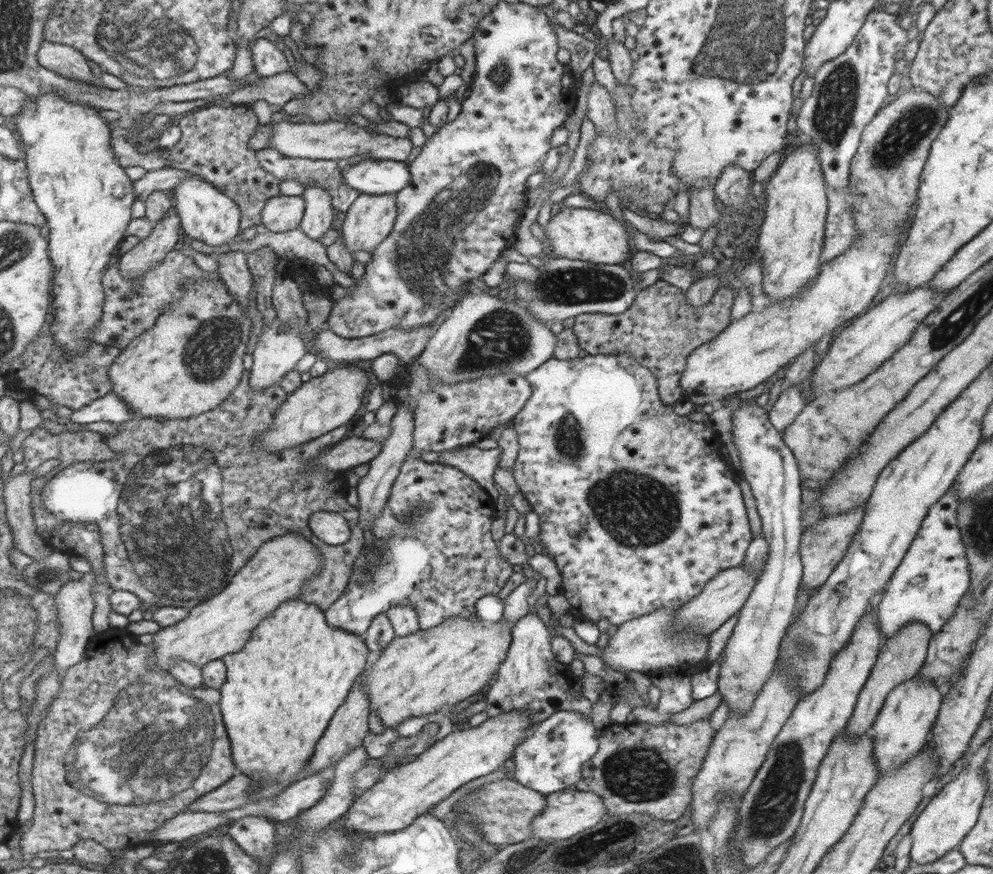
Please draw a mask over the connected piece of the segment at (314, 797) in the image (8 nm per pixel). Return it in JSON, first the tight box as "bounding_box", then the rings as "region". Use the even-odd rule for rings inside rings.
{"bounding_box":[243,770,329,823],"region":[[[322,770],[313,776],[301,778],[297,784],[287,788],[277,800],[249,802],[243,806],[243,810],[247,815],[267,818],[275,823],[291,821],[323,800],[329,790],[329,783],[326,782]]]}

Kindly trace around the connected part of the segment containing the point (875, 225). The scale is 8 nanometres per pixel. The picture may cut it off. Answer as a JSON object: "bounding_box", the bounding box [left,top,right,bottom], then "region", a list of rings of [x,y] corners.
{"bounding_box":[680,85,949,405],"region":[[[904,85],[901,91],[895,94],[887,103],[887,108],[879,111],[871,124],[867,123],[867,132],[863,132],[863,144],[859,144],[859,156],[851,160],[851,184],[849,189],[854,192],[854,224],[859,231],[859,242],[855,243],[845,255],[822,264],[817,279],[806,290],[801,290],[799,296],[793,299],[775,302],[760,312],[749,312],[741,320],[733,320],[725,327],[719,336],[695,348],[686,358],[683,372],[680,374],[683,399],[695,405],[707,402],[719,403],[727,394],[749,391],[754,386],[767,380],[773,372],[777,372],[787,362],[792,362],[816,342],[823,334],[833,332],[843,322],[851,320],[853,316],[861,314],[869,302],[875,298],[881,276],[885,274],[887,262],[895,250],[897,240],[905,234],[905,218],[909,216],[909,206],[915,202],[917,178],[921,178],[923,164],[929,152],[931,140],[935,140],[937,132],[942,129],[948,119],[949,107],[931,93],[919,87]]]}

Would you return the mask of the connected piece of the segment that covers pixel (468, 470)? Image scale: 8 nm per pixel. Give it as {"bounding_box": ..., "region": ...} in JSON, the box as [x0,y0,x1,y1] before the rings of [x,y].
{"bounding_box":[437,445,501,499],"region":[[[467,445],[437,455],[441,458],[439,463],[462,470],[471,480],[483,485],[483,488],[486,488],[486,491],[495,499],[500,488],[492,482],[492,478],[493,472],[498,467],[499,452],[501,451],[498,448],[478,450],[472,445]]]}

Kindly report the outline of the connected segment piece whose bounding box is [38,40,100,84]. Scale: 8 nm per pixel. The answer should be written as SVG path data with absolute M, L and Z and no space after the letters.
M45 41L38 52L38 61L48 69L58 72L67 79L80 79L81 82L99 84L87 57L71 45Z

